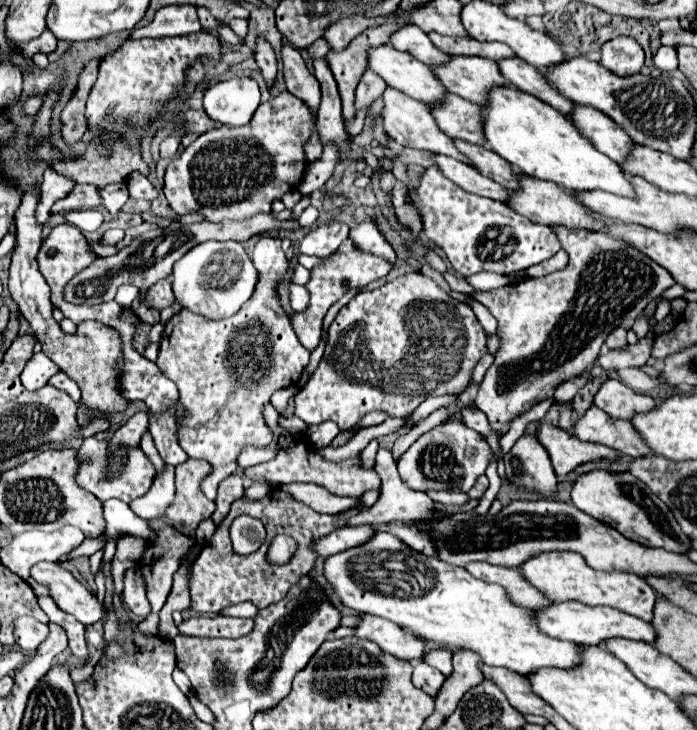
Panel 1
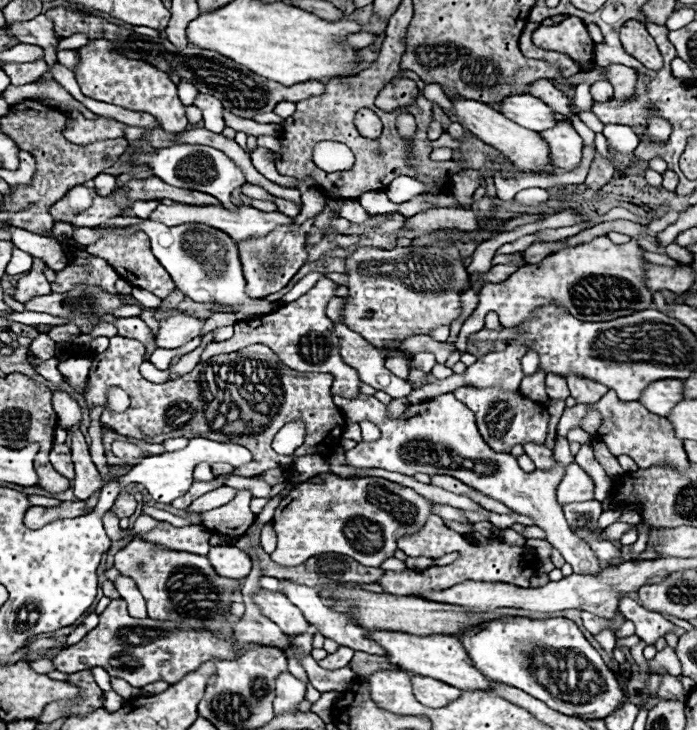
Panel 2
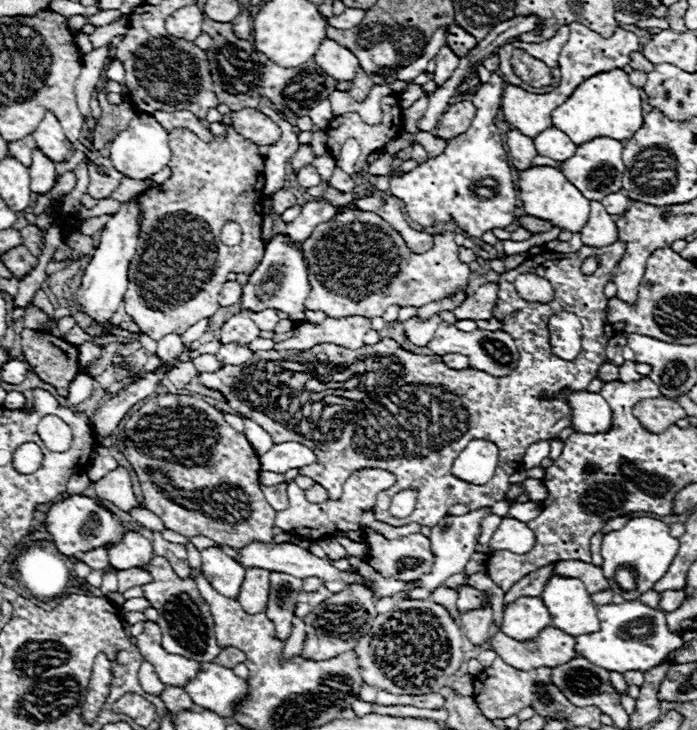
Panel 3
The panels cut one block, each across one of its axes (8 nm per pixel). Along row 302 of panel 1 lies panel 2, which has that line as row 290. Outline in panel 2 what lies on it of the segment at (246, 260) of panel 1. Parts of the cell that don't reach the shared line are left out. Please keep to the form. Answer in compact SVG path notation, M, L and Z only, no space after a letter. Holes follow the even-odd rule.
M146 220L140 224L152 242L154 256L162 262L162 266L172 276L178 290L184 292L184 296L192 298L194 302L222 302L224 306L232 308L238 320L256 318L262 314L270 314L274 304L268 300L252 300L244 292L244 276L242 276L242 264L238 258L238 248L234 240L206 224L180 224L180 226L164 226L160 222Z

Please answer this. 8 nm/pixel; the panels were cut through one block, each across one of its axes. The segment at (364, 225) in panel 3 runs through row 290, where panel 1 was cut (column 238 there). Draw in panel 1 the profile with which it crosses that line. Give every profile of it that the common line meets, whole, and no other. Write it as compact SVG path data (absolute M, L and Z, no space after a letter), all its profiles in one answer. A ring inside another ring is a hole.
M260 236L254 246L252 262L260 272L260 282L254 296L234 314L222 320L206 320L206 316L192 316L184 308L174 314L162 332L156 366L170 378L180 390L180 404L184 406L186 420L178 420L178 444L188 458L206 460L212 466L210 476L202 480L202 492L206 498L216 498L218 484L236 472L238 454L244 446L268 446L272 442L272 430L266 426L262 416L262 404L270 400L276 390L288 388L298 382L302 370L308 366L310 352L298 342L288 314L280 308L276 286L286 274L286 256L282 252L282 240L278 236Z

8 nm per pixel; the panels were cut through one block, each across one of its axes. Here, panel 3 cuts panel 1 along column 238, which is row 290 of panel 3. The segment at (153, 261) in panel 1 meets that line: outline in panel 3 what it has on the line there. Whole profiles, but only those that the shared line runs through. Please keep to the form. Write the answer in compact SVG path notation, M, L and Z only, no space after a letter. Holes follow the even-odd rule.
M226 282L222 292L220 292L218 302L222 306L232 306L232 304L236 304L240 300L240 296L242 296L242 286L238 282Z

